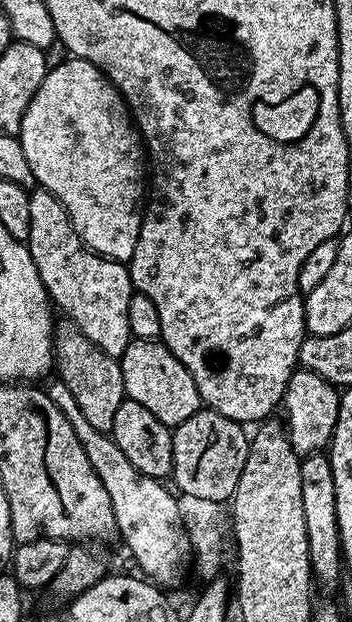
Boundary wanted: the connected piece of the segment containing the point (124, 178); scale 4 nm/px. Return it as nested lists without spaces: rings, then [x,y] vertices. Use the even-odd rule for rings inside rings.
[[[78,57],[69,58],[67,61],[47,71],[42,88],[36,90],[32,102],[22,119],[22,130],[17,135],[18,141],[24,146],[24,155],[28,158],[28,166],[32,166],[32,174],[35,181],[41,187],[55,196],[62,203],[76,234],[86,243],[88,248],[93,252],[99,252],[100,255],[106,256],[110,260],[121,260],[129,262],[132,254],[136,250],[136,242],[140,238],[140,226],[142,225],[142,214],[144,211],[144,197],[148,192],[147,165],[144,163],[144,145],[142,137],[138,135],[137,127],[131,117],[130,110],[126,106],[126,101],[122,99],[117,88],[106,79],[106,75],[95,67],[94,64]]]

